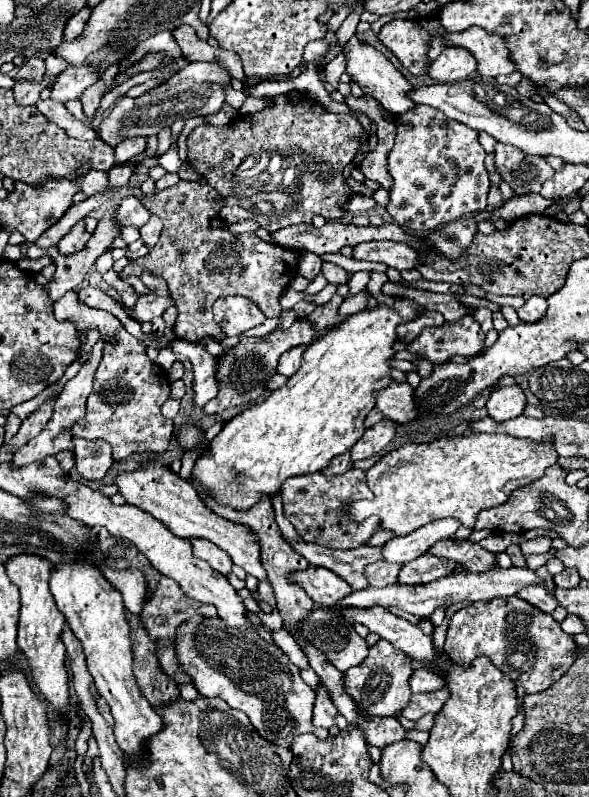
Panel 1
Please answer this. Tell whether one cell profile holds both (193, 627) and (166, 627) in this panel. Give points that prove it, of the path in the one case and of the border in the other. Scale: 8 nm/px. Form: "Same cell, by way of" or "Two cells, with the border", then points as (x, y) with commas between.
Two cells, with the border (193, 683), (192, 678), (180, 668), (176, 658), (174, 650), (176, 630), (193, 615), (201, 614), (207, 617), (217, 615)

